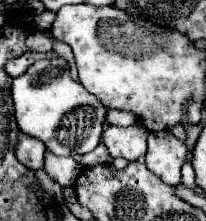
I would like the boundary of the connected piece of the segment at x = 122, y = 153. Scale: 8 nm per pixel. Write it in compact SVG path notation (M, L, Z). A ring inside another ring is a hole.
M136 123L130 127L112 127L108 125L102 133L102 141L108 147L112 157L124 157L128 161L138 161L146 155L148 129Z

